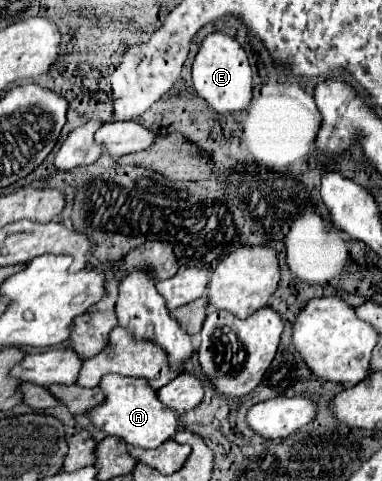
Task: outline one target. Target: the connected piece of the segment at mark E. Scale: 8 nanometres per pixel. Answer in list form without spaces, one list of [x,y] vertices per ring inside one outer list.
[[[212,32],[202,40],[202,44],[198,48],[198,54],[194,58],[194,64],[192,64],[192,80],[194,80],[194,90],[218,114],[226,114],[226,110],[238,112],[238,110],[244,110],[250,104],[252,70],[250,70],[248,56],[246,56],[244,48],[232,36],[226,36],[222,32]]]

